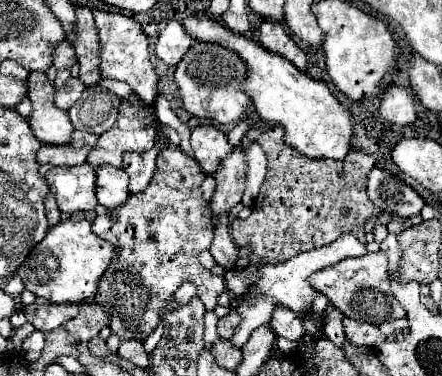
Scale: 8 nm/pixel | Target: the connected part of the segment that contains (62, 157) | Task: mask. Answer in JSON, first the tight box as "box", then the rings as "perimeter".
{"box":[37,130,99,166],"perimeter":[[[75,130],[73,140],[65,146],[41,146],[37,152],[37,164],[51,166],[77,166],[85,164],[89,152],[95,148],[99,136],[91,132]]]}

